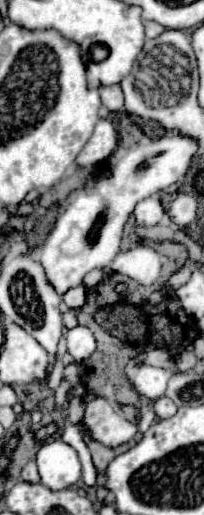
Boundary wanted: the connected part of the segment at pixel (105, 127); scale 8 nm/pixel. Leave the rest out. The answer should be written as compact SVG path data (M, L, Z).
M100 119L96 123L94 135L84 145L80 155L76 157L76 163L80 167L94 167L94 165L106 161L114 153L116 147L118 147L118 131L114 127L114 121L112 119Z

